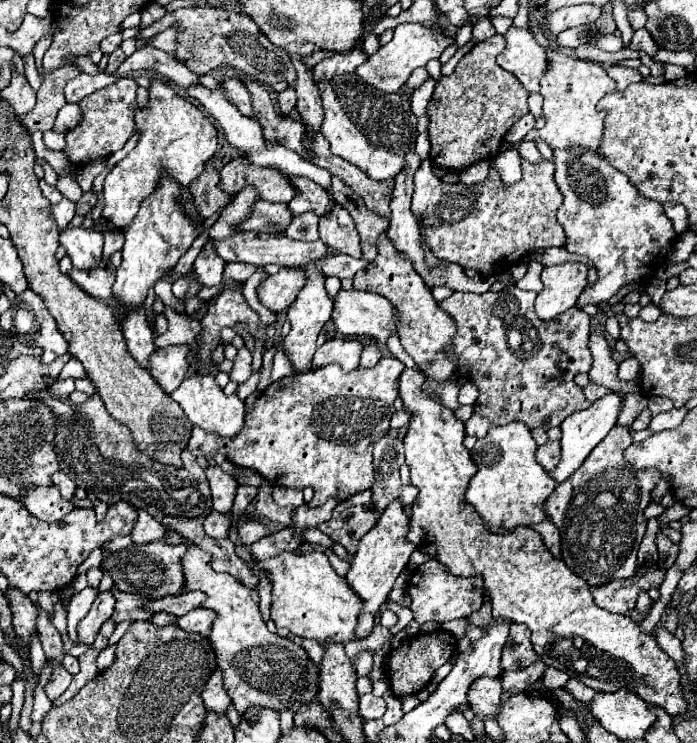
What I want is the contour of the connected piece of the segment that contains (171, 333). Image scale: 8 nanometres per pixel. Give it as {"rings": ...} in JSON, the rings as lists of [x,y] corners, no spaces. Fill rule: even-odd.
{"rings":[[[166,308],[166,318],[168,318],[168,332],[154,338],[156,348],[168,346],[168,344],[186,344],[186,346],[192,346],[194,338],[200,332],[200,326],[198,326],[200,322],[194,320],[192,316],[176,314],[172,308]]]}

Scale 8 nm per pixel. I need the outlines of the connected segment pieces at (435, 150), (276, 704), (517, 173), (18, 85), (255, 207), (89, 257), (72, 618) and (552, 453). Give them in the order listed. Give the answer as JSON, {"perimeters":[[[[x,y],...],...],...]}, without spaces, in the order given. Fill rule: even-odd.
{"perimeters":[[[[502,34],[476,44],[462,56],[454,74],[448,78],[442,76],[436,84],[434,100],[428,104],[432,164],[452,172],[466,170],[470,164],[492,156],[510,126],[520,120],[520,114],[528,114],[528,90],[516,80],[516,76],[496,64],[496,56],[504,46],[506,42]]],[[[168,530],[164,542],[172,546],[186,546],[186,554],[180,560],[184,568],[186,592],[204,592],[206,600],[200,608],[214,610],[216,614],[208,640],[216,652],[218,668],[224,672],[224,688],[238,714],[244,714],[248,706],[268,706],[278,712],[290,708],[296,712],[302,704],[314,700],[318,694],[318,664],[314,664],[296,642],[268,632],[258,610],[258,590],[246,588],[230,574],[214,572],[208,552],[196,548],[196,544],[184,540],[178,532]]],[[[514,144],[510,150],[502,152],[496,160],[492,160],[492,166],[500,172],[504,184],[516,184],[522,178],[522,170],[520,170],[522,158],[520,158],[516,146],[518,144]]],[[[16,70],[12,72],[10,84],[2,90],[2,98],[16,110],[18,116],[30,112],[36,104],[36,92],[30,88],[26,76],[20,76]]],[[[256,200],[252,204],[252,216],[244,220],[244,224],[238,224],[238,230],[274,232],[274,230],[284,230],[290,222],[292,222],[292,214],[286,204]]],[[[64,228],[60,230],[60,244],[66,248],[66,256],[74,262],[74,268],[94,268],[102,262],[102,234],[92,228]]],[[[84,588],[84,590],[78,592],[78,594],[72,598],[72,602],[68,604],[68,636],[70,636],[76,644],[78,644],[76,626],[78,626],[78,622],[88,614],[88,610],[90,610],[94,598],[96,598],[96,592],[98,592],[98,590],[94,590],[94,588]]],[[[546,442],[542,446],[538,446],[536,450],[536,460],[542,464],[542,468],[546,472],[552,472],[560,460],[560,444],[558,442]]]]}

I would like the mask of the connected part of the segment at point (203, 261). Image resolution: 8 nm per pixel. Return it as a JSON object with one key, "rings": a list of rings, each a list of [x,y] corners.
{"rings":[[[208,244],[202,248],[194,262],[194,274],[202,286],[218,286],[222,282],[224,264],[226,262],[220,260],[220,256],[212,250],[212,244]]]}

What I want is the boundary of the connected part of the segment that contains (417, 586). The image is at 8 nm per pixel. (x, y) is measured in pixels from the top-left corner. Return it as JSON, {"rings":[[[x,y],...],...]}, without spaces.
{"rings":[[[428,560],[422,566],[418,566],[414,570],[412,582],[410,582],[407,593],[412,599],[410,609],[414,612],[425,611],[428,613],[413,613],[414,620],[420,625],[430,622],[427,618],[433,618],[431,622],[443,624],[456,618],[466,618],[472,612],[480,610],[482,606],[482,580],[480,576],[472,576],[472,578],[458,578],[458,576],[450,576],[444,568],[444,564],[440,564],[438,560]]]}

